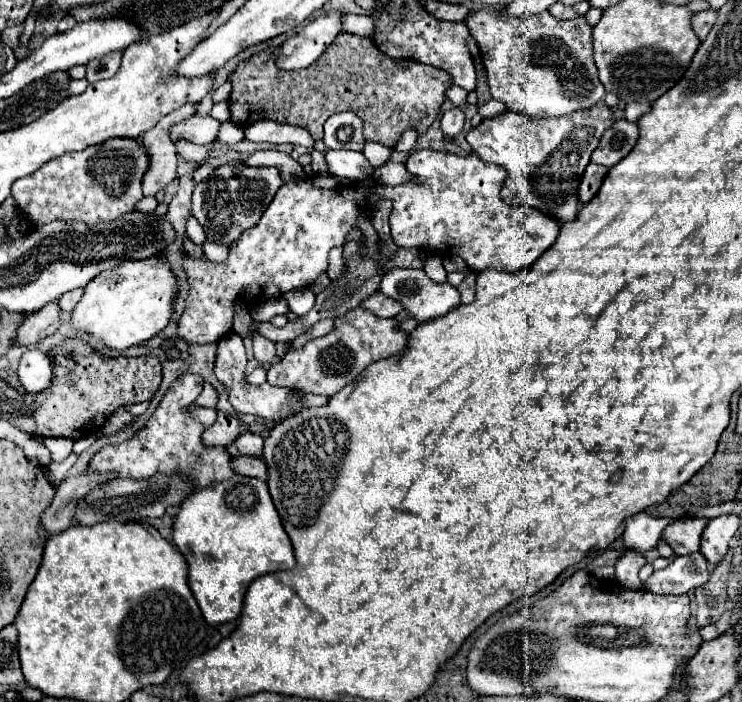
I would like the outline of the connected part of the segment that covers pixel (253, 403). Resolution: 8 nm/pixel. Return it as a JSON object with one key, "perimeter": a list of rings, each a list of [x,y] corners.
{"perimeter":[[[237,334],[225,336],[219,342],[217,362],[215,362],[215,376],[227,388],[229,402],[237,412],[263,416],[263,418],[269,418],[269,420],[275,420],[275,422],[299,412],[299,410],[293,408],[295,402],[293,402],[293,392],[289,388],[275,388],[275,386],[271,386],[267,382],[261,384],[261,386],[253,386],[245,378],[245,366],[247,366],[247,356],[245,356],[245,346],[243,346],[241,336],[237,336]]]}

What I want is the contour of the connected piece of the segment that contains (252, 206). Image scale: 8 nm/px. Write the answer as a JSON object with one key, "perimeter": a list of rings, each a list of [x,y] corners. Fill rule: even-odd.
{"perimeter":[[[243,162],[219,166],[213,178],[207,178],[197,184],[193,192],[193,216],[203,226],[205,236],[211,242],[231,246],[245,230],[253,228],[259,222],[281,184],[281,176],[273,166],[253,168]],[[235,168],[241,168],[241,176],[235,174]]]}

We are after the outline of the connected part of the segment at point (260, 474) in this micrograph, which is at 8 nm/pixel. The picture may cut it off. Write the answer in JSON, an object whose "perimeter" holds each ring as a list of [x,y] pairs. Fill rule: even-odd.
{"perimeter":[[[235,456],[231,460],[231,468],[233,468],[235,474],[245,474],[245,476],[267,480],[267,468],[265,468],[265,462],[261,458],[255,458],[255,456]]]}

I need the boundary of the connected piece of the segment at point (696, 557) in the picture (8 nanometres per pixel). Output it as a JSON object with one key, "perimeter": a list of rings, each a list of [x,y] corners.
{"perimeter":[[[701,552],[675,558],[665,570],[655,570],[643,588],[655,594],[687,594],[709,580],[709,564]]]}

